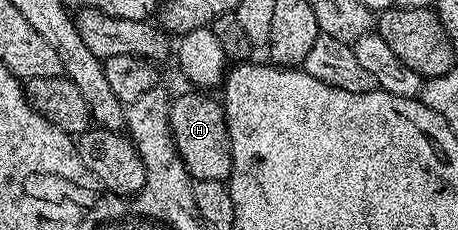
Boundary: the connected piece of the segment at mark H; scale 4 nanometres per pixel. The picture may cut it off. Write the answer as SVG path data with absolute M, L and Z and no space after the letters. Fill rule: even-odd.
M189 91L177 98L175 96L170 103L170 128L175 148L194 181L227 182L231 177L231 148L222 105L205 96L206 93Z

